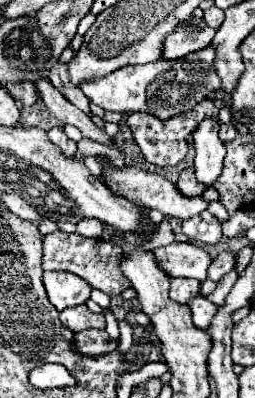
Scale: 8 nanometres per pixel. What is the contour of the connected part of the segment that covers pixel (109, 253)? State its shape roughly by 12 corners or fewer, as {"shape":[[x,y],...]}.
{"shape":[[54,231],[44,271],[68,271],[114,297],[130,287],[118,249]]}

